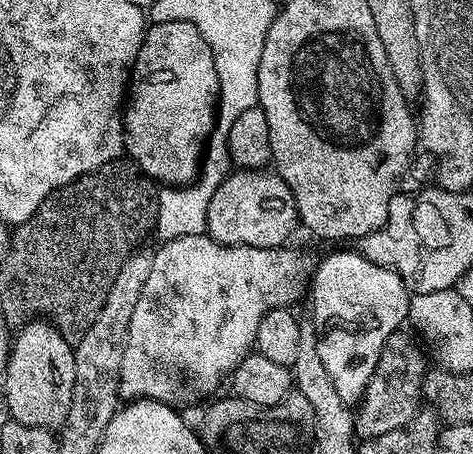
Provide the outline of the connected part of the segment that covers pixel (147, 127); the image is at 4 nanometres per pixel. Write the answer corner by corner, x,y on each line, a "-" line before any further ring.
167,21
166,23
154,23
146,30
145,40
137,54
137,60
133,62
131,78
127,88
127,102
123,107
123,122
125,124
125,149
128,158
136,163
150,179
161,185
188,185
197,177
203,148
213,131
215,122
215,108
217,106
217,74
215,73
215,57
211,45
187,21

